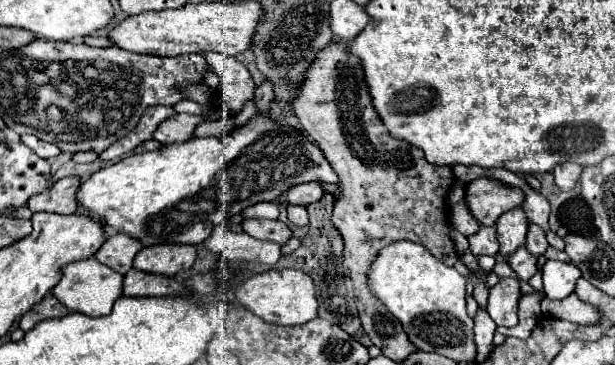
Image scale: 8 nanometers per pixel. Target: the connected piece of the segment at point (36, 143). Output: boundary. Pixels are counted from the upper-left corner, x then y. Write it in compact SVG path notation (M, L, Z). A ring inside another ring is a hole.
M22 135L20 141L22 141L26 147L30 147L38 157L44 157L44 159L50 159L50 157L54 157L54 155L60 153L60 149L58 149L56 145L46 143L46 141L38 139L36 135Z

